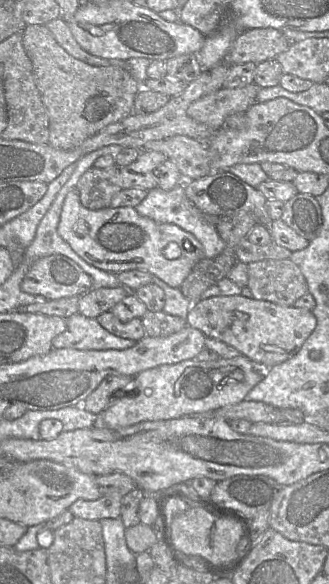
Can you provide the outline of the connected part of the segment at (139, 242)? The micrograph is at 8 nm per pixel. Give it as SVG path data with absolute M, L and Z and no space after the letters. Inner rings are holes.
M75 189L64 200L57 232L92 266L115 274L142 270L157 276L173 288L179 288L194 266L205 257L196 237L179 226L157 223L141 216L133 207L87 209L81 204ZM171 243L180 246L178 258L168 259L163 254L165 247Z

